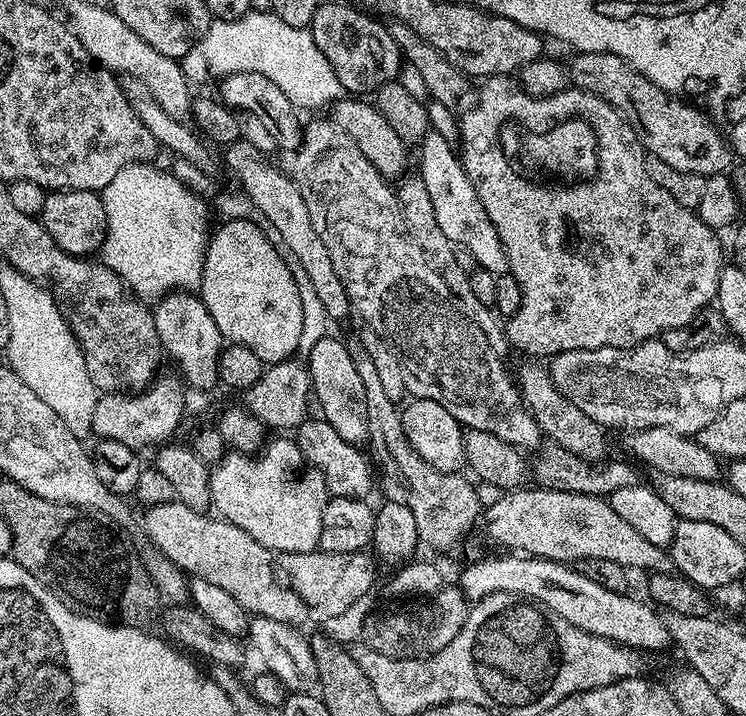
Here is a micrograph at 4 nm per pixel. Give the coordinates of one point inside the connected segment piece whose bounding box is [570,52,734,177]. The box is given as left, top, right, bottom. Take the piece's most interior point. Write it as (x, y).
(681, 133)

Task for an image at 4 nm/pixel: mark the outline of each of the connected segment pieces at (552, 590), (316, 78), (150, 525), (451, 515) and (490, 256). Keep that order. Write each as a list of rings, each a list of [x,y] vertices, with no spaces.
[[[500,554],[489,560],[476,560],[464,568],[458,587],[469,601],[481,600],[495,592],[505,592],[534,600],[554,614],[566,618],[574,626],[595,636],[601,636],[625,648],[638,648],[645,654],[660,652],[673,643],[664,625],[664,617],[647,599],[635,600],[632,594],[605,590],[598,582],[590,582],[575,567],[558,560],[541,560],[523,554]]]
[[[248,11],[236,20],[213,19],[206,34],[202,34],[200,41],[182,57],[180,68],[192,86],[206,83],[208,72],[215,78],[243,72],[263,74],[282,90],[282,94],[286,94],[286,98],[290,98],[297,110],[327,109],[345,95],[338,74],[334,74],[334,66],[330,66],[326,54],[318,50],[311,31],[288,25],[271,11]]]
[[[179,502],[159,504],[148,508],[145,513],[144,528],[148,531],[149,542],[156,547],[153,549],[159,555],[170,558],[170,562],[174,562],[174,566],[181,568],[189,577],[206,578],[206,582],[228,591],[252,616],[274,618],[274,622],[293,626],[304,626],[300,624],[326,626],[322,624],[328,624],[331,620],[346,615],[376,584],[377,561],[367,551],[334,554],[319,550],[315,552],[274,550],[270,546],[262,546],[262,542],[250,538],[246,530],[234,526],[228,520],[217,518],[208,512],[190,510],[190,506]]]
[[[362,346],[353,347],[351,353],[359,377],[362,378],[363,389],[366,390],[369,426],[367,443],[372,444],[371,455],[384,471],[384,480],[388,483],[387,495],[414,514],[421,545],[429,544],[432,548],[454,547],[475,524],[477,527],[481,519],[482,505],[476,493],[476,484],[467,475],[443,472],[430,466],[430,462],[426,462],[422,454],[410,446],[406,430],[402,430],[401,409],[397,401],[386,395],[382,381],[378,378],[378,370],[374,370],[374,362],[370,362],[370,354],[366,354]]]
[[[429,130],[420,141],[418,151],[418,175],[422,182],[426,182],[426,191],[430,194],[430,202],[434,206],[434,214],[442,234],[446,234],[446,238],[450,238],[450,242],[457,248],[470,251],[477,268],[485,268],[495,277],[505,275],[510,268],[510,253],[502,238],[498,238],[498,230],[494,230],[494,222],[490,222],[490,214],[486,214],[486,206],[482,206],[478,190],[474,190],[454,144],[442,133]]]

